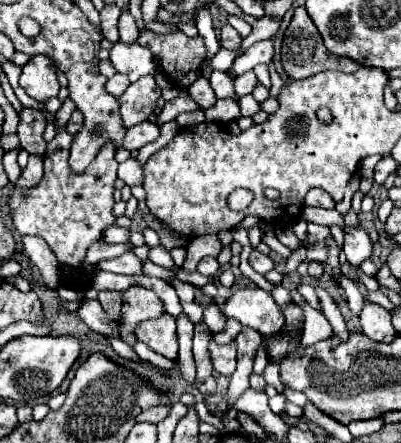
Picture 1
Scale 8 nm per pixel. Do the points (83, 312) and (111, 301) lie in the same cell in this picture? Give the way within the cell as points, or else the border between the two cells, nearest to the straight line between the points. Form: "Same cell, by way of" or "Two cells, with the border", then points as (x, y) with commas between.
Two cells, with the border (97, 300), (108, 315), (108, 318), (119, 325)

